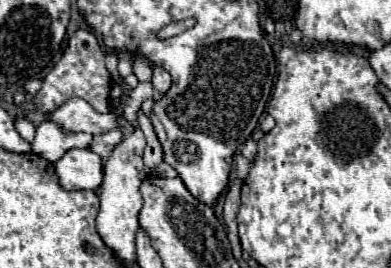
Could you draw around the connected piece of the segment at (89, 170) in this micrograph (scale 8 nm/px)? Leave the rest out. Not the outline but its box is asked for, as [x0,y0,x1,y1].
[57,149,103,191]

